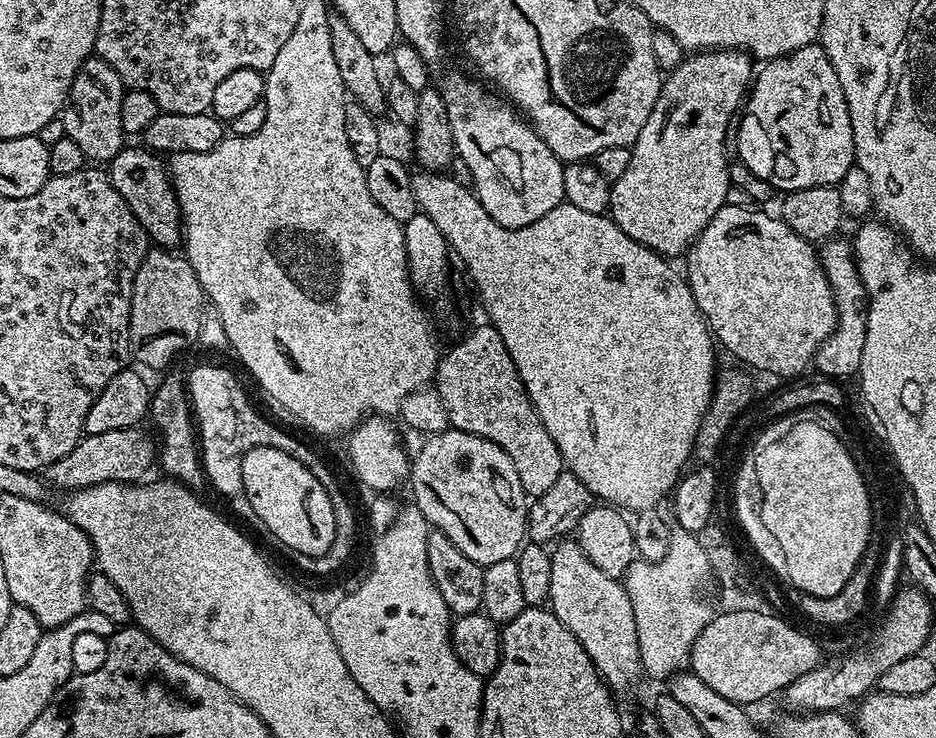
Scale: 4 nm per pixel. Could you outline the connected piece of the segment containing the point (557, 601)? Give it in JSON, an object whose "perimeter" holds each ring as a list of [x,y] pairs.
{"perimeter":[[[561,539],[550,555],[550,611],[570,634],[574,634],[574,638],[578,638],[578,642],[582,642],[586,654],[590,654],[601,678],[613,693],[626,691],[639,676],[641,678],[642,669],[634,611],[623,583],[617,577],[602,574],[602,570],[586,558],[575,539]]]}

